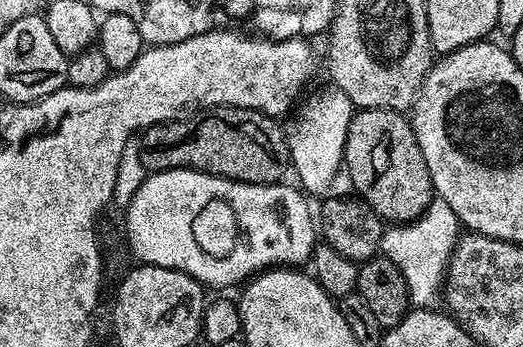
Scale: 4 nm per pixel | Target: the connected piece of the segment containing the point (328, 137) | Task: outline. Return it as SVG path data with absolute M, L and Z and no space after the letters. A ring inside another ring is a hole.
M333 84L327 87L310 96L308 94L284 124L293 173L296 172L297 181L307 195L314 194L319 198L331 193L330 188L340 174L345 159L348 125L356 113L356 107L342 89Z

